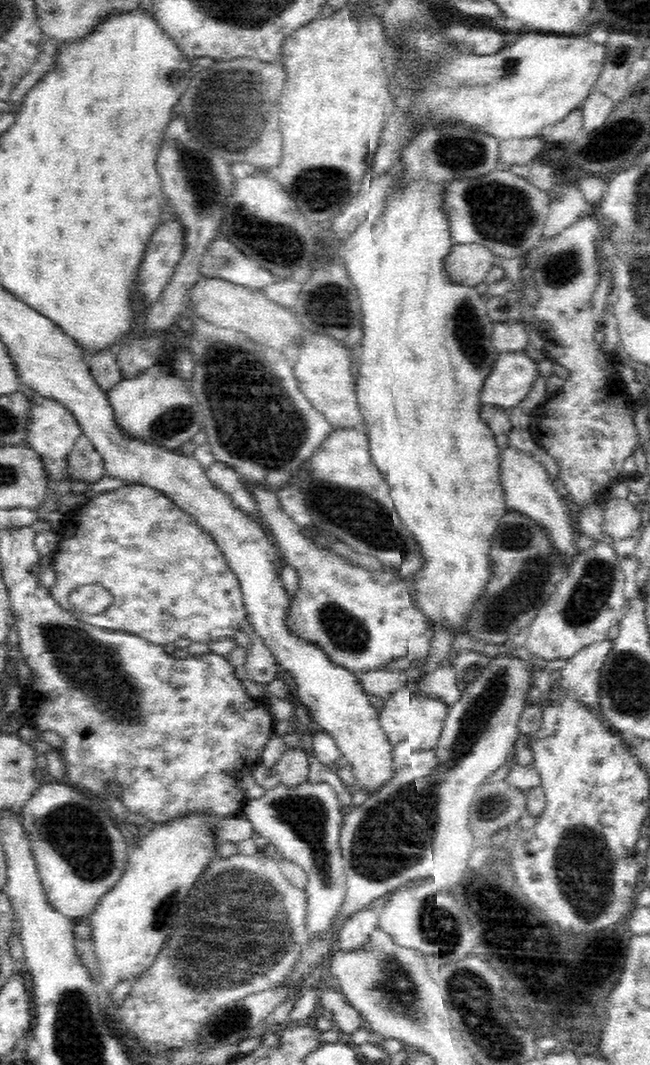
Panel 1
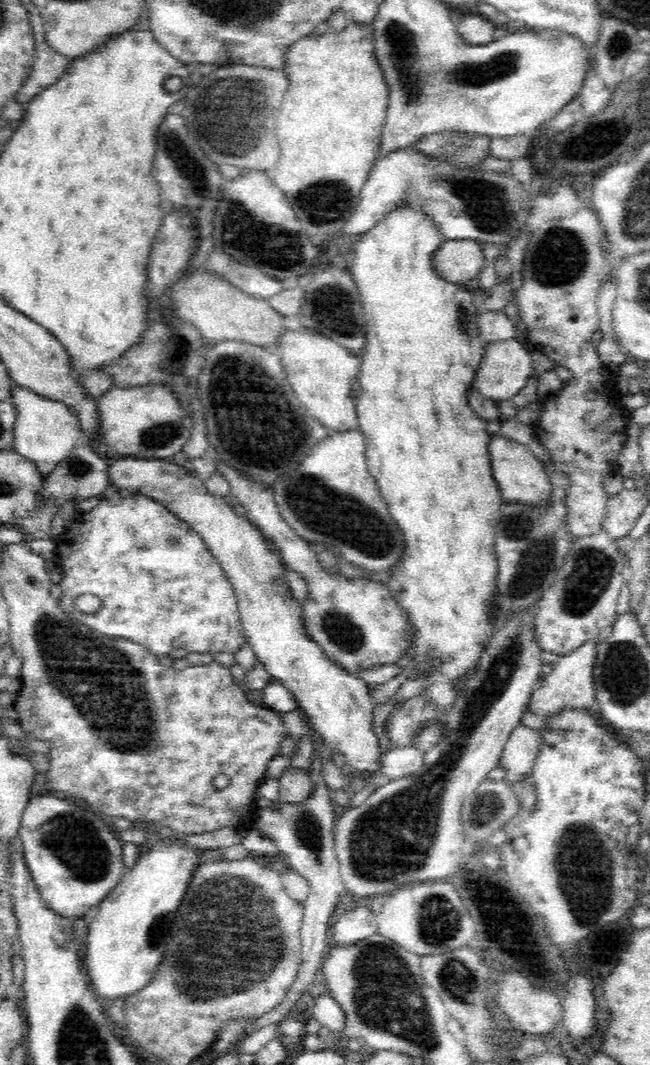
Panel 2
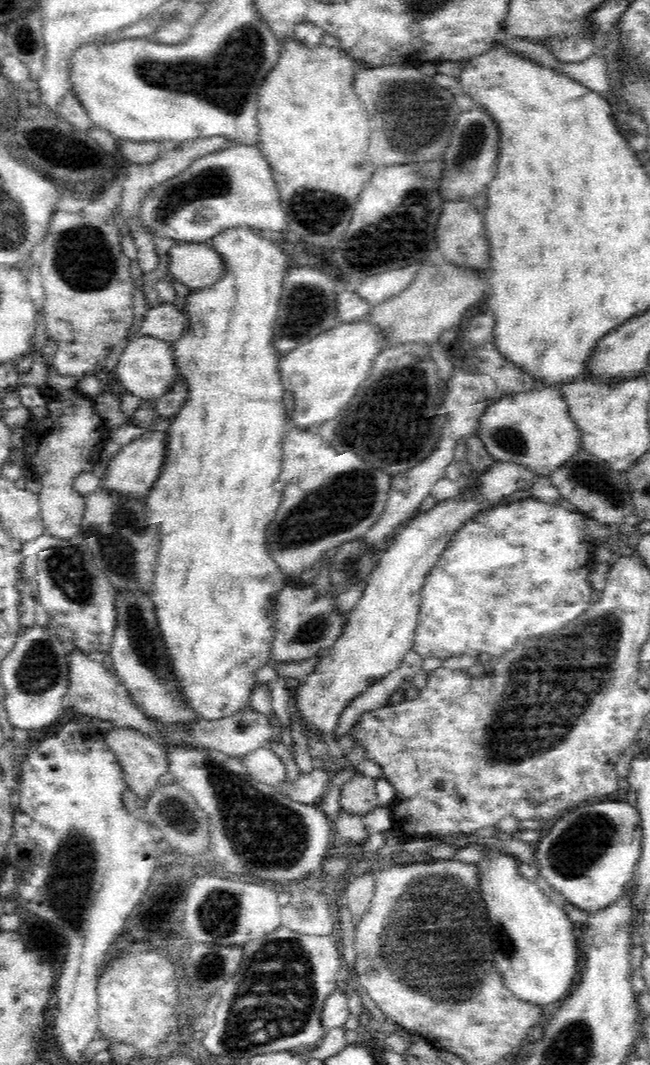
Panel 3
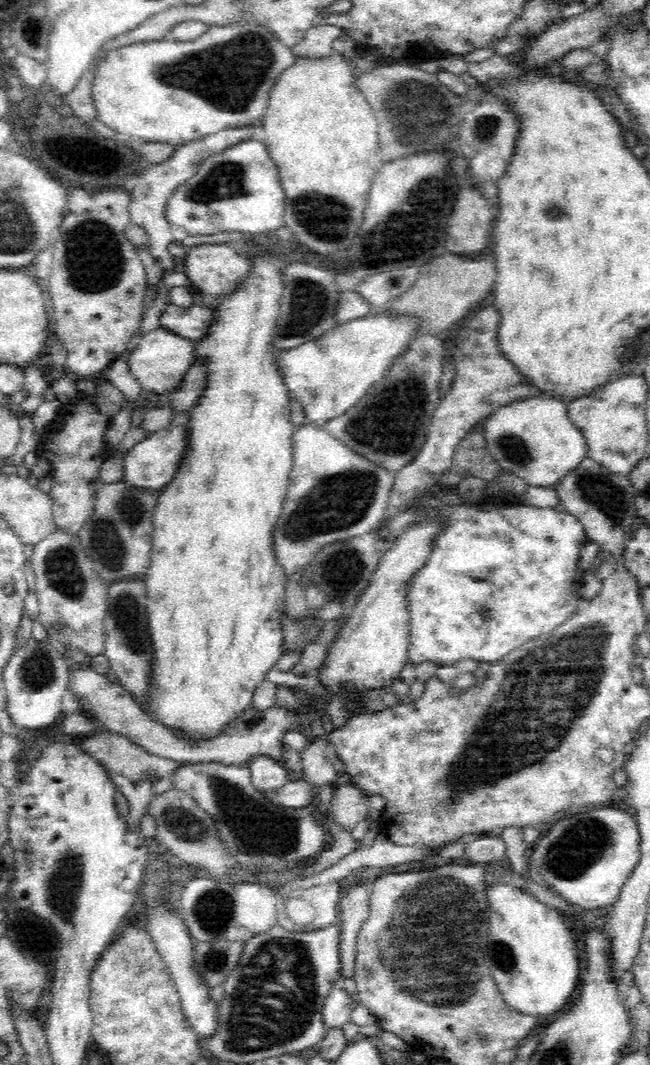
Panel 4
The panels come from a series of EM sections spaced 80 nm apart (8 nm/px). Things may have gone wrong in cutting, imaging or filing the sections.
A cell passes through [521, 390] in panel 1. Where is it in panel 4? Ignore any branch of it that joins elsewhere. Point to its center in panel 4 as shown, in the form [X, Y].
[162, 359]

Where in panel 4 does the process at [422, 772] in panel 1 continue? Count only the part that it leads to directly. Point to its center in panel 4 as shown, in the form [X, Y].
[267, 775]

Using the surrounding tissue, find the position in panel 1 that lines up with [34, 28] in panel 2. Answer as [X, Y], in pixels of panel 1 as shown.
[33, 21]

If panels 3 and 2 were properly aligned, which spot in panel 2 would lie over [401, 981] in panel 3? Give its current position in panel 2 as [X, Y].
[255, 983]

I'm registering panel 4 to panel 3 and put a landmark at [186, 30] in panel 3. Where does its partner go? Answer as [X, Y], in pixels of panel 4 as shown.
[193, 28]

